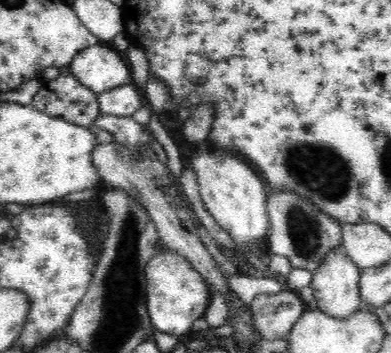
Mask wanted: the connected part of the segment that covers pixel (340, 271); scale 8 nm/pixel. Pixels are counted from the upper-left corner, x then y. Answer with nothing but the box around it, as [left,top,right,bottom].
[311,247,361,319]

